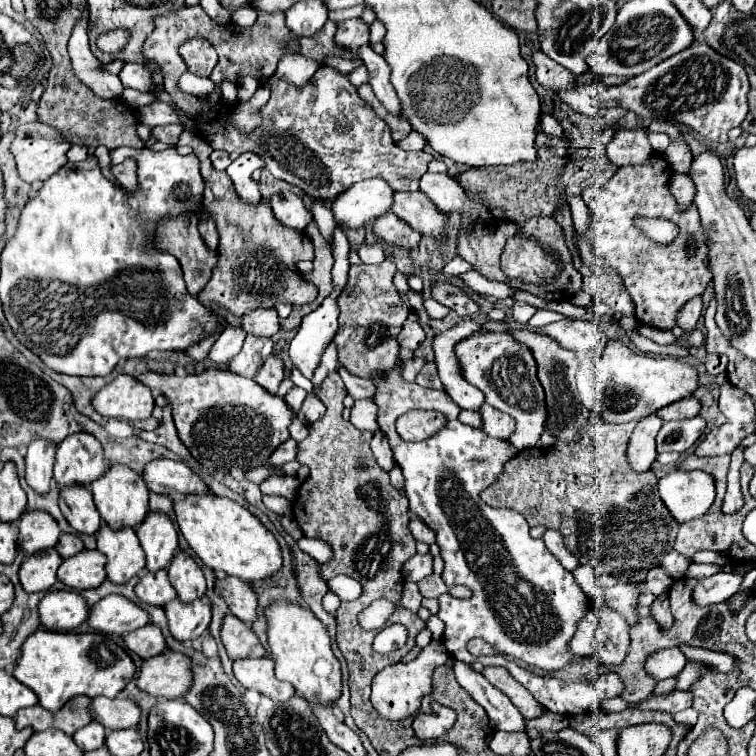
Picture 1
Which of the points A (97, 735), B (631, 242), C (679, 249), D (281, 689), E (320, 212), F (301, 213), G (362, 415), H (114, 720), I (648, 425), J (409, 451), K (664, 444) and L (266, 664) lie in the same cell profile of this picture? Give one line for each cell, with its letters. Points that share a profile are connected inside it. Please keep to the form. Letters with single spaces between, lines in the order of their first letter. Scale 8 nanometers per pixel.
A
B C
D L
E
F
G
H
I
J
K

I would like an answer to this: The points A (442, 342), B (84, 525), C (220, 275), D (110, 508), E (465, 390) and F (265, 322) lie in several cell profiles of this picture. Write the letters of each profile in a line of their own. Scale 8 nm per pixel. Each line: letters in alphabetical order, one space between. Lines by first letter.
A E
B
C
D
F

